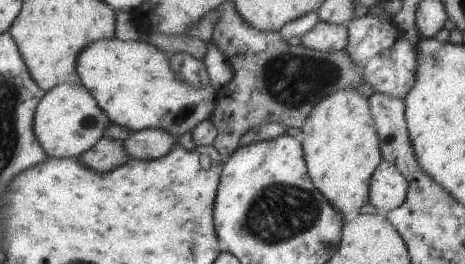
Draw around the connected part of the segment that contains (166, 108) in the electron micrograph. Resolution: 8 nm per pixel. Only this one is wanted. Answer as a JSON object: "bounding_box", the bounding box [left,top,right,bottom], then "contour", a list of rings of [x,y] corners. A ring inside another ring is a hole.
{"bounding_box":[75,37,217,136],"contour":[[[115,37],[108,39],[94,40],[93,42],[87,43],[78,53],[75,59],[75,70],[79,75],[80,83],[87,89],[87,92],[91,93],[91,96],[95,99],[97,106],[107,115],[107,118],[113,124],[119,124],[129,128],[132,131],[138,131],[146,128],[160,128],[161,130],[171,133],[173,136],[181,136],[186,130],[191,130],[198,122],[203,119],[209,118],[211,111],[213,110],[217,92],[209,84],[205,89],[192,89],[189,85],[185,85],[184,82],[176,79],[176,76],[172,73],[169,61],[169,55],[163,52],[161,49],[155,48],[150,43],[147,43],[144,38],[137,41],[124,41]]]}

